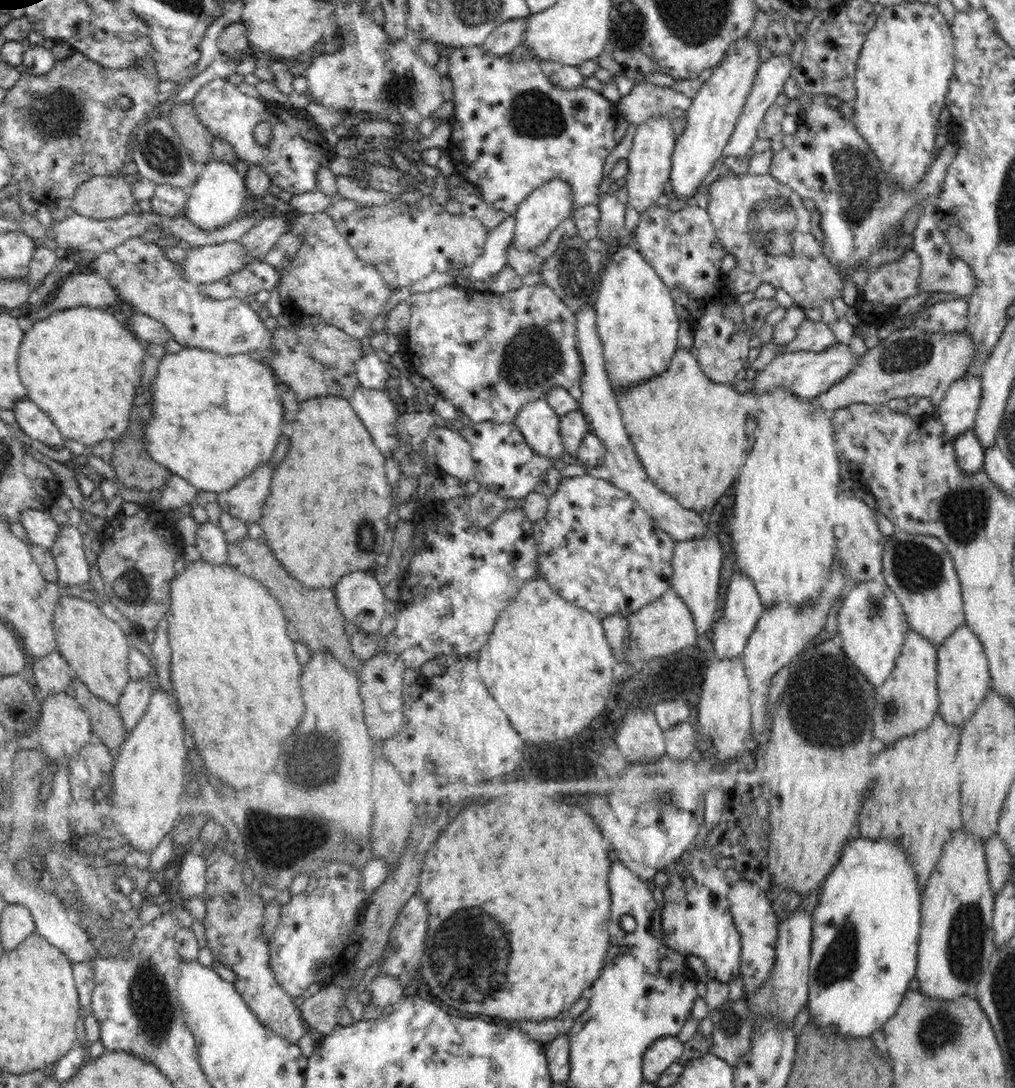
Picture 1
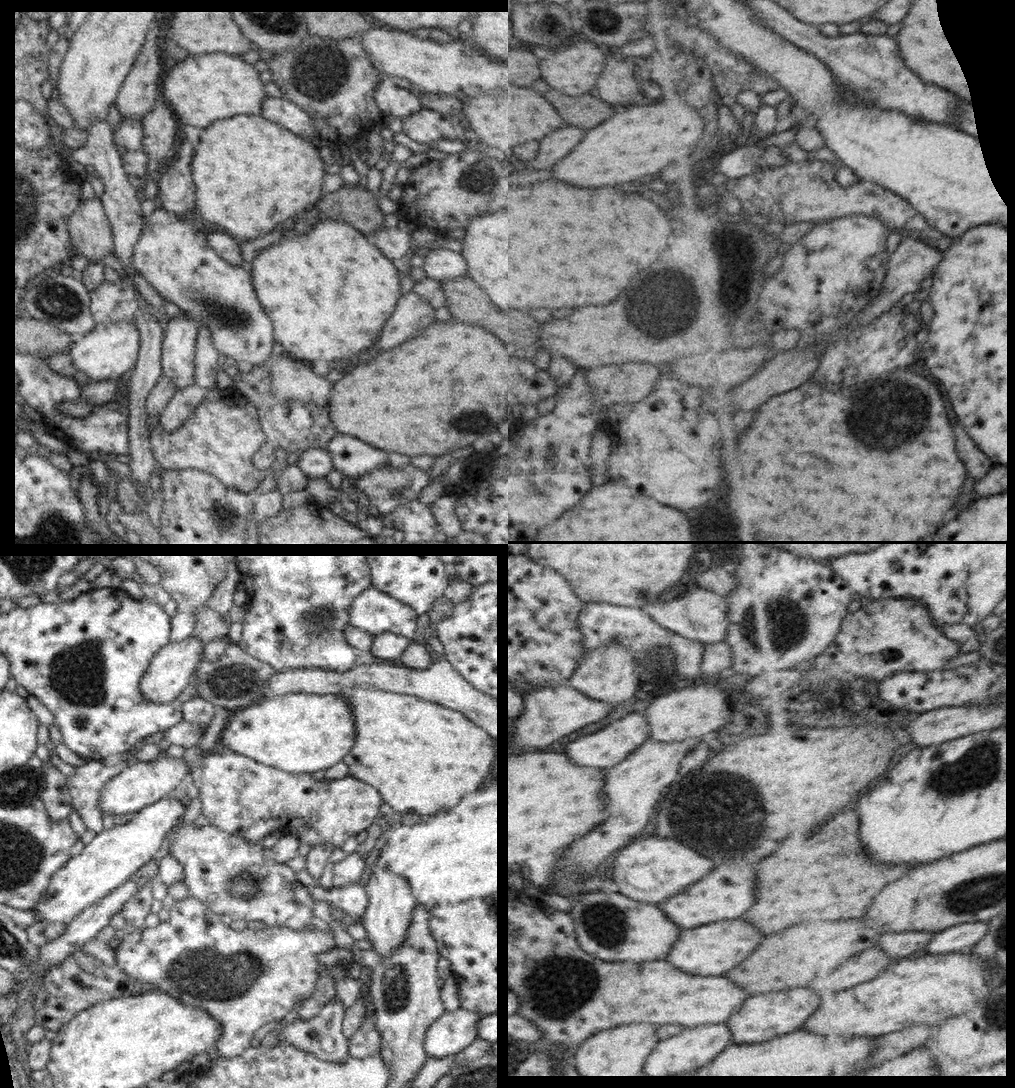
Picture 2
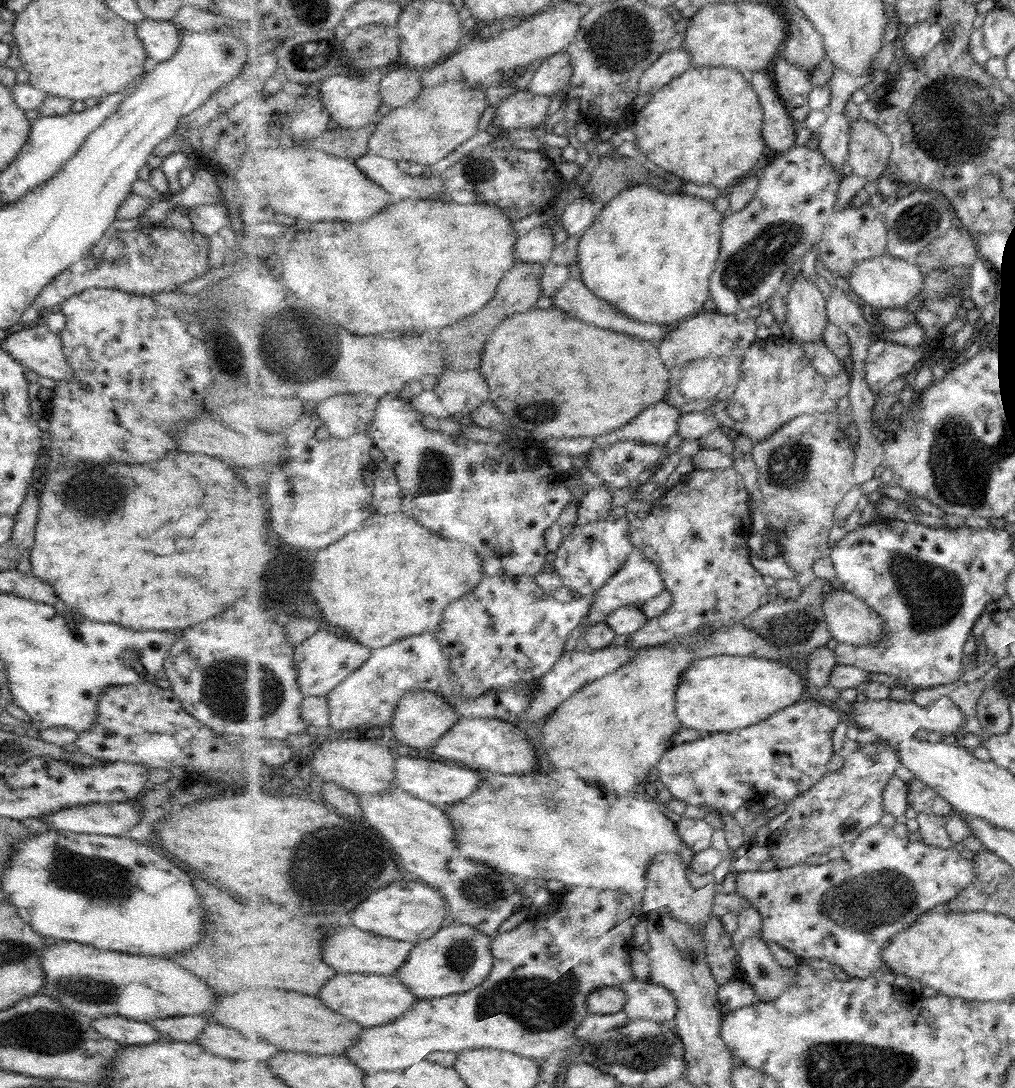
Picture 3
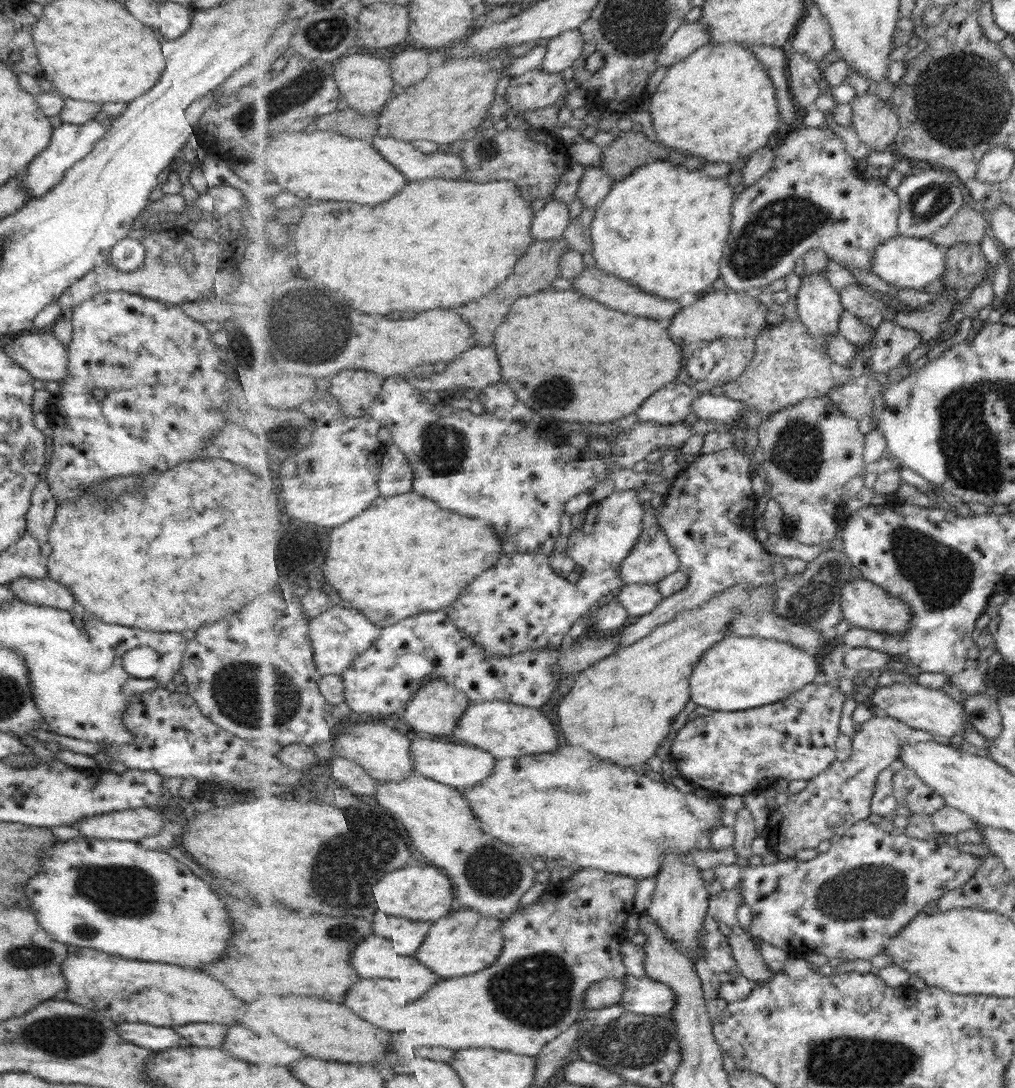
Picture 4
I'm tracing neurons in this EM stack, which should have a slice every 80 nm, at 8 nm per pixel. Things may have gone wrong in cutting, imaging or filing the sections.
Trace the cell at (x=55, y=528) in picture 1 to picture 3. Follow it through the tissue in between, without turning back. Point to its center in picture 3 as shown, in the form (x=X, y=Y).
(x=554, y=73)

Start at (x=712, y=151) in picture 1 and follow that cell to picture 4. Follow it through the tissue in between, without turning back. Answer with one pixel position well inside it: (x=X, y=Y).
(x=972, y=783)

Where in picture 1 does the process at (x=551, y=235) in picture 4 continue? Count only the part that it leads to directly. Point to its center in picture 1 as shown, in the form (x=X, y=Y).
(x=212, y=543)

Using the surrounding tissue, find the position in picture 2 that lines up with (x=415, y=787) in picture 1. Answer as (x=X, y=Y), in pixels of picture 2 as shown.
(x=714, y=397)

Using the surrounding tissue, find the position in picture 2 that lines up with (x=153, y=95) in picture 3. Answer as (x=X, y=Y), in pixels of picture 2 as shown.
(x=761, y=33)

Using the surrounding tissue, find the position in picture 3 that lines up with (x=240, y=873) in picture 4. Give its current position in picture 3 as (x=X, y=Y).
(x=227, y=868)

